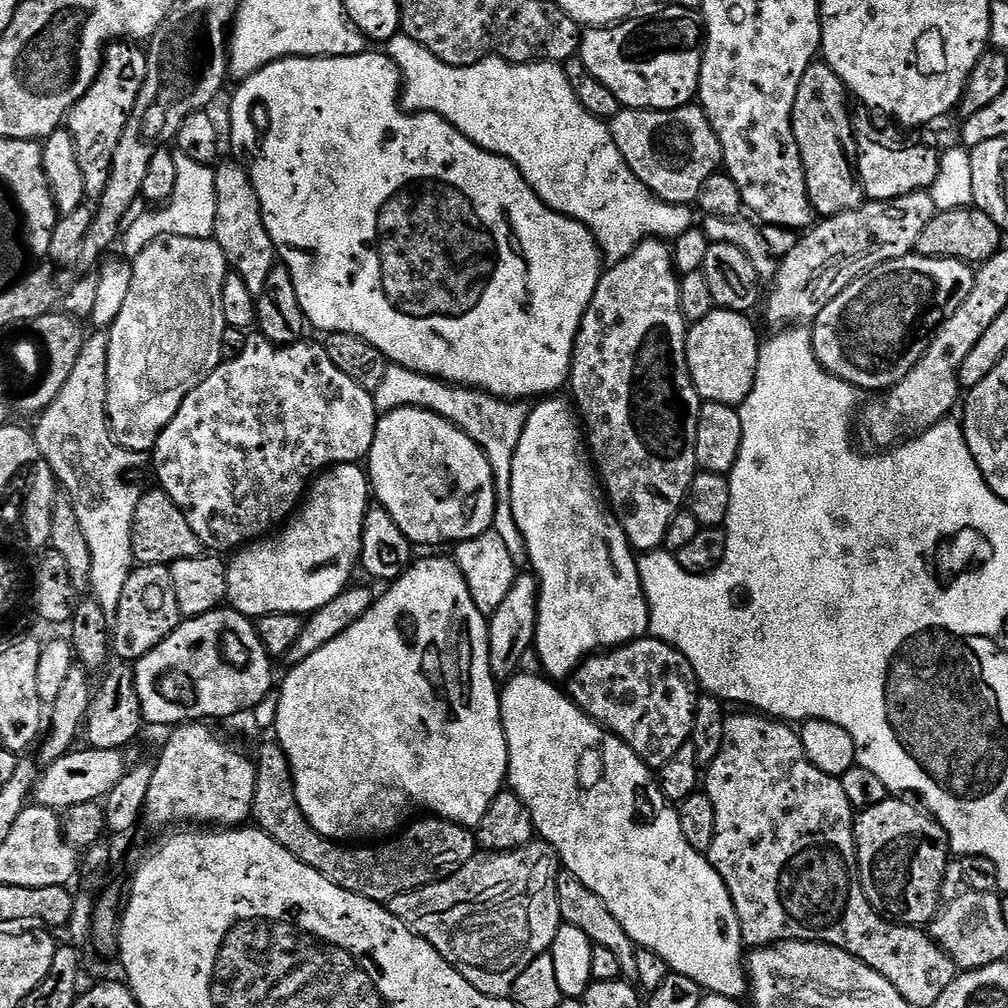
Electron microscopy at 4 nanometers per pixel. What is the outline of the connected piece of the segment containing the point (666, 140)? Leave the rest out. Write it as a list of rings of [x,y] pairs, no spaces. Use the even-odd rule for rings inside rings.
[[[699,103],[684,104],[674,110],[653,112],[643,108],[624,108],[610,122],[612,137],[622,154],[622,158],[630,166],[630,170],[649,188],[659,200],[668,204],[695,205],[700,199],[702,182],[716,172],[721,171],[724,155],[722,142],[718,142],[718,134],[714,134],[714,126],[706,118],[704,109]]]

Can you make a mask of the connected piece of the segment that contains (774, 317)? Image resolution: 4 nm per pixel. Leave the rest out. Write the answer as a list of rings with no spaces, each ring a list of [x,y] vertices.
[[[921,190],[893,200],[868,200],[861,208],[846,210],[846,214],[821,219],[820,225],[817,223],[809,227],[797,239],[794,250],[790,250],[790,254],[786,254],[779,261],[775,277],[770,284],[772,293],[769,296],[767,293],[766,303],[763,305],[765,318],[773,324],[773,329],[776,330],[796,326],[801,322],[815,321],[816,316],[822,314],[824,307],[834,298],[838,298],[838,294],[842,294],[846,286],[850,286],[850,282],[854,282],[862,274],[866,274],[872,268],[877,268],[880,264],[913,255],[918,242],[918,234],[922,234],[926,222],[930,222],[930,218],[934,218],[936,214],[937,210],[931,191]]]

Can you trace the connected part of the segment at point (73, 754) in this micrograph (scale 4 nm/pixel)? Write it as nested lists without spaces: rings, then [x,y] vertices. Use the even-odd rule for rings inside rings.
[[[81,747],[82,750],[73,750],[66,753],[62,758],[58,758],[53,764],[47,765],[39,773],[39,777],[35,783],[34,800],[43,808],[54,808],[63,810],[70,806],[79,806],[82,802],[100,802],[104,797],[110,794],[110,790],[114,790],[114,786],[118,786],[118,782],[123,778],[126,771],[126,763],[124,764],[123,751],[115,752],[114,750],[98,750],[97,748]]]

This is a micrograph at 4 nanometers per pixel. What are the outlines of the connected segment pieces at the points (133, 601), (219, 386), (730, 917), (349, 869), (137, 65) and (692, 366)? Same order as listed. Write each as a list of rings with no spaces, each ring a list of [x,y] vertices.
[[[141,564],[133,567],[117,616],[112,623],[112,652],[120,662],[135,662],[150,654],[154,646],[161,644],[182,623],[178,598],[174,594],[172,569],[167,564]]]
[[[259,334],[249,335],[244,341],[244,349],[235,353],[231,358],[225,359],[217,368],[211,372],[204,379],[201,384],[196,387],[194,391],[187,396],[182,402],[182,406],[178,406],[178,414],[174,414],[172,421],[166,426],[166,430],[162,430],[162,434],[158,438],[156,447],[151,453],[150,460],[156,463],[156,476],[158,479],[159,487],[164,489],[164,493],[167,494],[174,503],[182,510],[182,514],[186,518],[186,522],[190,526],[190,530],[194,530],[194,534],[201,540],[208,550],[220,550],[216,548],[232,548],[231,550],[239,549],[241,546],[247,545],[249,542],[255,542],[261,538],[267,537],[273,530],[279,529],[281,525],[285,523],[297,511],[298,505],[303,501],[313,479],[325,471],[329,466],[334,464],[360,464],[365,459],[370,450],[370,446],[374,446],[374,434],[376,433],[376,421],[378,419],[378,413],[376,410],[376,401],[373,393],[362,390],[362,386],[358,386],[358,382],[354,382],[350,378],[346,378],[346,374],[342,374],[342,370],[338,370],[338,366],[334,366],[334,362],[330,362],[330,358],[326,354],[323,343],[316,342],[316,344],[308,344],[309,342],[301,342],[298,344],[275,344],[270,342],[267,338]]]
[[[524,675],[513,676],[503,685],[500,694],[500,717],[508,743],[506,784],[510,791],[526,806],[526,810],[530,810],[530,818],[534,822],[539,839],[546,841],[556,851],[556,855],[560,857],[561,865],[567,871],[572,872],[574,878],[578,878],[578,882],[582,882],[582,886],[594,890],[594,894],[598,894],[598,898],[602,898],[606,910],[610,910],[610,914],[614,914],[614,918],[618,918],[618,922],[622,922],[622,930],[626,930],[626,934],[636,945],[654,950],[654,954],[658,954],[658,958],[662,958],[668,963],[671,971],[686,974],[686,978],[694,978],[694,982],[698,982],[698,986],[704,989],[705,993],[713,996],[725,996],[731,1000],[740,1000],[743,997],[743,992],[745,995],[749,991],[750,981],[746,975],[746,948],[738,922],[738,914],[734,910],[734,902],[730,898],[718,870],[714,870],[714,866],[708,861],[707,855],[696,852],[694,846],[690,846],[690,842],[686,842],[686,838],[682,838],[682,822],[678,822],[678,814],[673,801],[668,800],[662,794],[653,769],[644,764],[642,758],[638,758],[638,754],[634,754],[634,750],[630,750],[630,746],[626,746],[624,740],[619,740],[613,732],[590,719],[572,701],[571,696],[565,694],[561,689],[560,693],[556,689],[559,687],[551,679],[545,678],[543,675],[540,675],[541,677]]]
[[[275,742],[262,745],[260,753],[255,753],[254,763],[256,789],[251,819],[255,827],[274,838],[278,846],[290,850],[298,862],[318,870],[322,878],[334,882],[334,886],[342,886],[342,890],[350,894],[387,902],[398,894],[413,892],[452,876],[463,864],[470,862],[472,856],[477,855],[478,845],[471,827],[439,818],[424,818],[428,820],[409,823],[395,838],[375,846],[345,846],[328,840],[318,834],[318,830],[314,830],[302,814],[294,794],[292,771],[280,745]]]
[[[113,42],[104,54],[104,64],[90,90],[68,111],[66,127],[78,154],[78,166],[82,170],[84,195],[89,201],[99,201],[110,178],[114,150],[118,150],[118,138],[126,130],[126,122],[138,102],[138,94],[146,82],[148,54],[143,47],[132,42]]]
[[[716,308],[702,322],[689,327],[686,362],[701,401],[739,406],[750,394],[756,381],[762,336],[748,319],[743,312]]]

